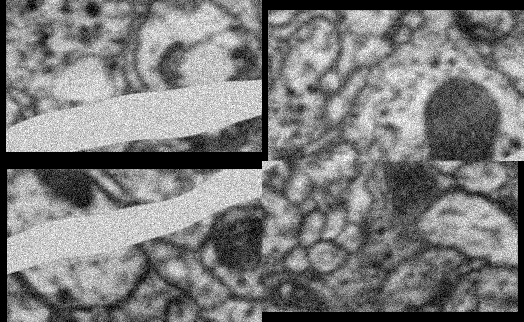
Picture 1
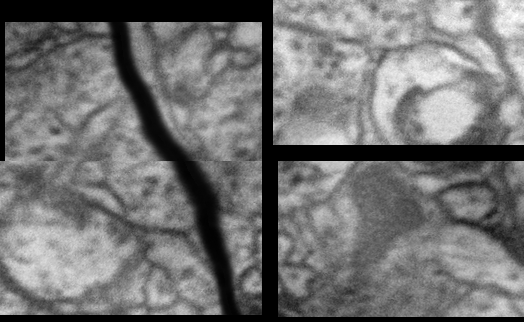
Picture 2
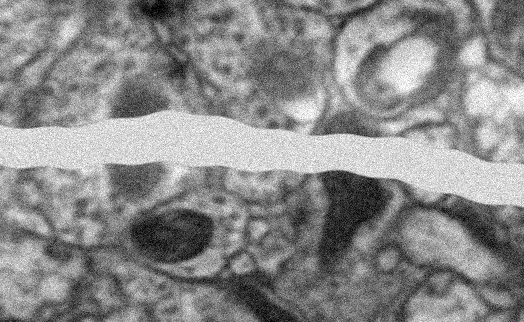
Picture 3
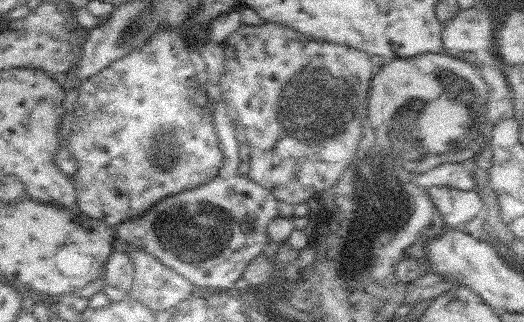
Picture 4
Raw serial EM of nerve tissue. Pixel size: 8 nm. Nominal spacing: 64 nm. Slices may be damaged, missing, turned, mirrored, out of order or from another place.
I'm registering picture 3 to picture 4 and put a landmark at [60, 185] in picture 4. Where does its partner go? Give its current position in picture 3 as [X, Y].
[33, 218]

